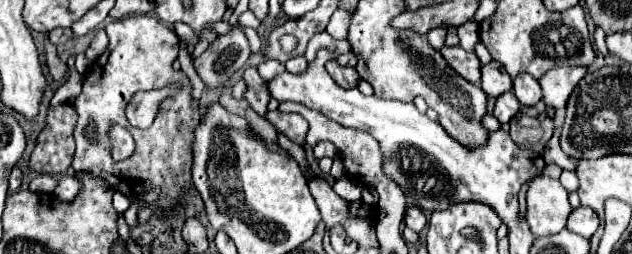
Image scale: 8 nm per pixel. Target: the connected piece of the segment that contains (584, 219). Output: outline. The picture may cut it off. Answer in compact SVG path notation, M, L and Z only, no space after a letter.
M585 206L571 210L569 220L567 220L567 228L585 238L591 238L595 234L597 226L599 226L599 216L591 208L585 208Z

